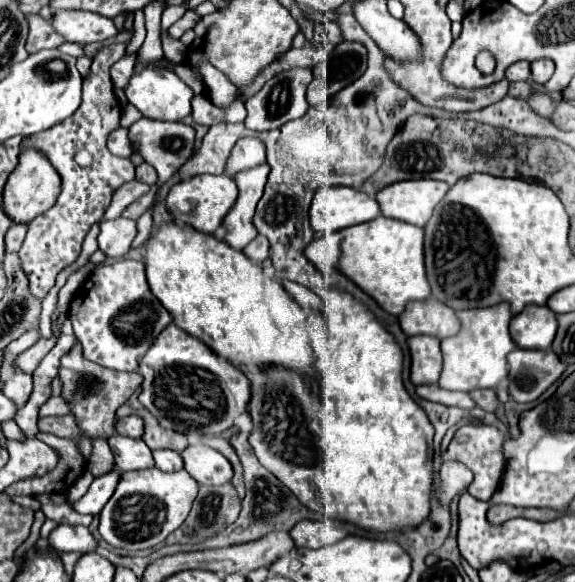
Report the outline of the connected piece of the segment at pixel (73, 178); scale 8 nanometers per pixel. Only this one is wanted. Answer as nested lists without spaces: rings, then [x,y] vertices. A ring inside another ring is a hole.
[[[111,44],[99,50],[99,54],[93,58],[89,76],[83,80],[83,102],[71,118],[65,118],[65,122],[23,140],[23,146],[39,148],[51,160],[63,180],[57,204],[29,222],[29,232],[19,250],[21,266],[31,284],[31,294],[37,298],[45,298],[55,286],[57,274],[79,258],[85,234],[103,218],[105,208],[111,204],[113,192],[121,184],[135,178],[133,162],[129,158],[113,156],[107,150],[107,138],[119,128],[121,118],[121,108],[113,94],[109,70],[117,60],[123,58],[125,46],[127,44]]]

